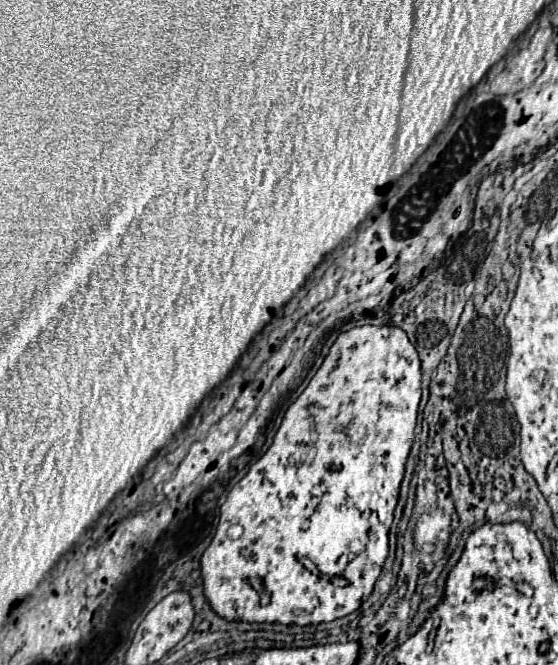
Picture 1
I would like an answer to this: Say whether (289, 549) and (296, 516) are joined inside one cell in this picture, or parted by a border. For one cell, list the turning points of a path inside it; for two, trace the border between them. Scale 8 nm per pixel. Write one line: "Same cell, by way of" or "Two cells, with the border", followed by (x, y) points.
Same cell, by way of (292, 533)

